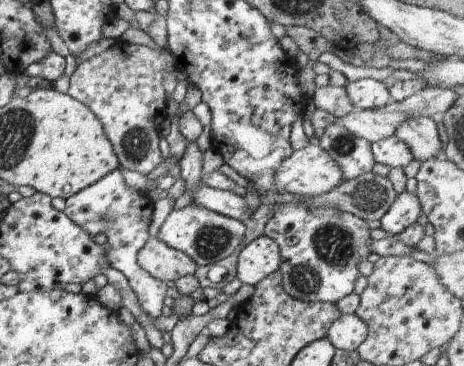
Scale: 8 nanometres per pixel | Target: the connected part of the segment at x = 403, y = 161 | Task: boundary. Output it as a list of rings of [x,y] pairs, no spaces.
[[[396,135],[376,141],[371,146],[376,163],[391,168],[406,168],[413,160],[414,154]]]

